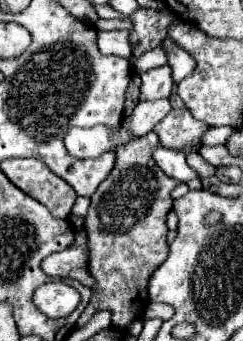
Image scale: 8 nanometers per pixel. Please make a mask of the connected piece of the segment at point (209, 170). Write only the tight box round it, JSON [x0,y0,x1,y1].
[188,152,216,178]

